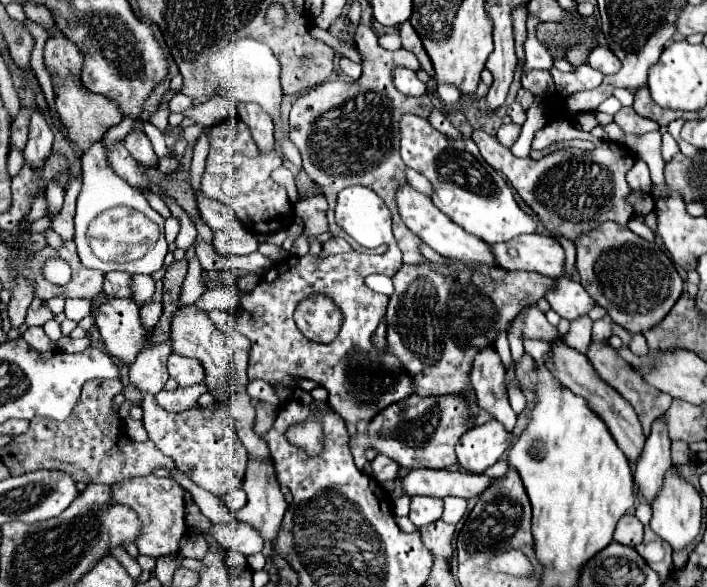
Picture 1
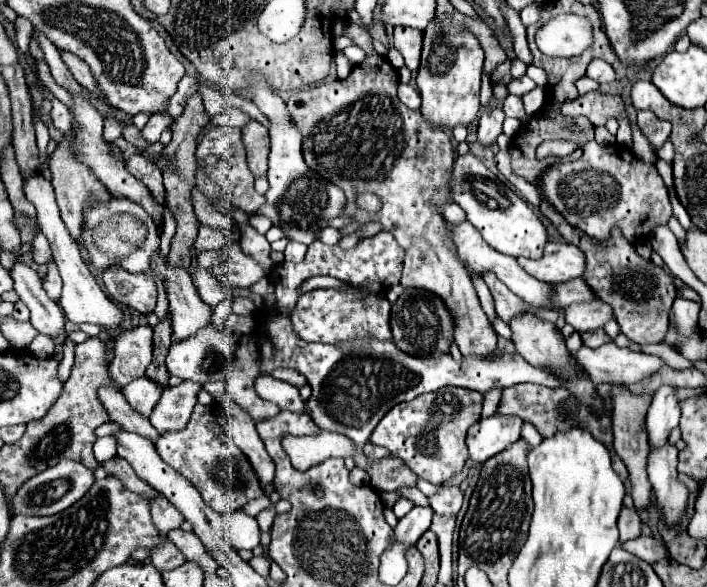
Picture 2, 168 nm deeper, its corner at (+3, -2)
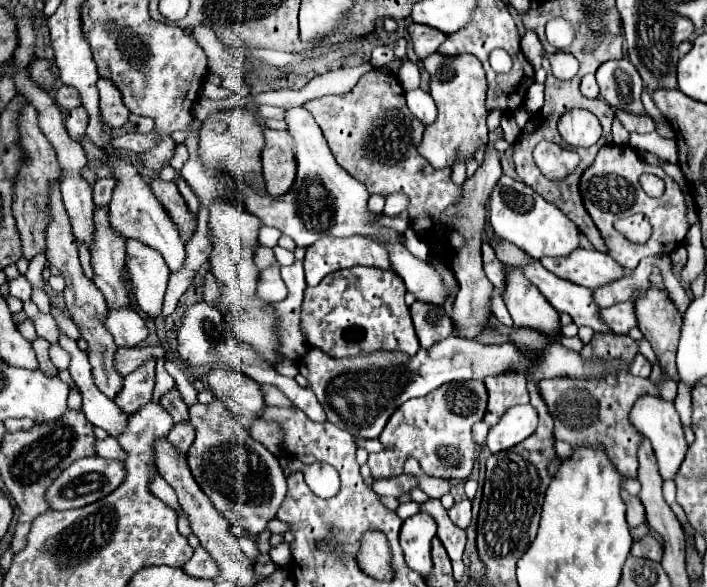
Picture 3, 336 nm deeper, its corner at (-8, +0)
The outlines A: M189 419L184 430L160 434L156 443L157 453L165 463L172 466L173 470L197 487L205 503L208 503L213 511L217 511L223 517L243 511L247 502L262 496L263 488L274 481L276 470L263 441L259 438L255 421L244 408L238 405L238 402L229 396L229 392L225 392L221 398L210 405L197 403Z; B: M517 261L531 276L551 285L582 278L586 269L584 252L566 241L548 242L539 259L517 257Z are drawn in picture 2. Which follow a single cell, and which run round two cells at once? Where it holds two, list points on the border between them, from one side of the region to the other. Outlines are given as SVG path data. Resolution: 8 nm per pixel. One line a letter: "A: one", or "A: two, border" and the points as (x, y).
A: two, border (217, 401), (225, 414), (229, 435), (248, 459), (262, 488)
B: one

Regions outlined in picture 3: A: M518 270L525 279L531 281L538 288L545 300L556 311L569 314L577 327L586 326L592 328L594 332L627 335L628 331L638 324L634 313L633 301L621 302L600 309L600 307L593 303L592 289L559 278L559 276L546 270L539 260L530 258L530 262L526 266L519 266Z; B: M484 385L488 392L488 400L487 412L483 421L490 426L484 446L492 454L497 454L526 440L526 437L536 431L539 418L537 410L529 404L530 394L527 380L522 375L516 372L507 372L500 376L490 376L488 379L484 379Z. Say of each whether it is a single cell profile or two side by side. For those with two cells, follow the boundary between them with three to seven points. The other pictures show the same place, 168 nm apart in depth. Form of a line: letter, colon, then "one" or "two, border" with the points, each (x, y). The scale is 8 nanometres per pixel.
A: two, border (601, 309), (598, 315), (612, 332)
B: two, border (528, 403), (510, 407), (490, 427)

